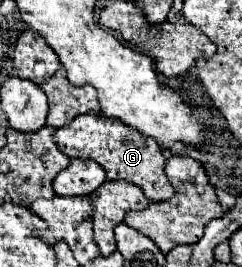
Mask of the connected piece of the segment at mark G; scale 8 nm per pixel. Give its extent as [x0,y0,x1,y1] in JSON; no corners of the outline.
[55,113,175,201]

